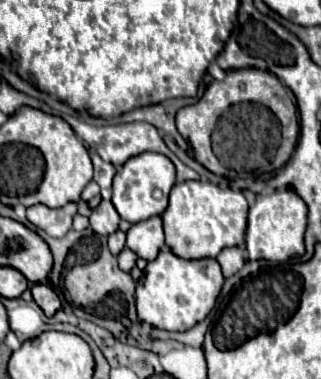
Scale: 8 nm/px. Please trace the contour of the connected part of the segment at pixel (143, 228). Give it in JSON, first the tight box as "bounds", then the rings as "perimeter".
{"bounds":[127,217,165,261],"perimeter":[[[149,217],[145,221],[139,221],[127,231],[127,247],[145,261],[153,261],[163,245],[165,241],[161,217]]]}

